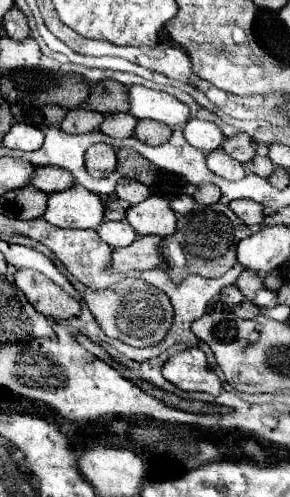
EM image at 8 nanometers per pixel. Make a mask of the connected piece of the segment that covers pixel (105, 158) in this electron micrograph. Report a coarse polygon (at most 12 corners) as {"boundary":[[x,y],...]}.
{"boundary":[[93,144],[85,152],[87,172],[109,176],[117,166],[109,144]]}

